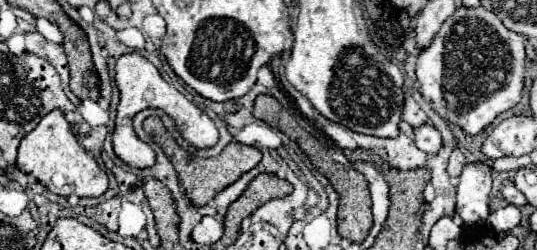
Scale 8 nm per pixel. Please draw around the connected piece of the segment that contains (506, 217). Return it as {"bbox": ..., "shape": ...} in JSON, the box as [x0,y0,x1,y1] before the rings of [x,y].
{"bbox":[486,204,520,232],"shape":[[[512,204],[496,210],[496,212],[490,212],[488,220],[486,220],[486,226],[492,230],[492,232],[510,232],[514,226],[520,224],[520,210]]]}

